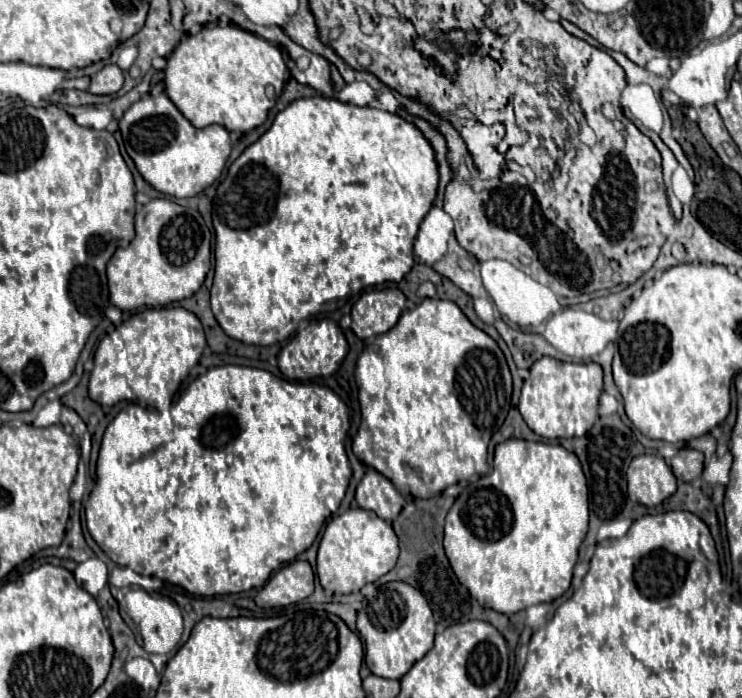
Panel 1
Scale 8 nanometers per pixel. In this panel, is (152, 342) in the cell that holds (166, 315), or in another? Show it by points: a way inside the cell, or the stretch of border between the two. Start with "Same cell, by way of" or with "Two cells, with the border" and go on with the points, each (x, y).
Same cell, by way of (148, 338)

